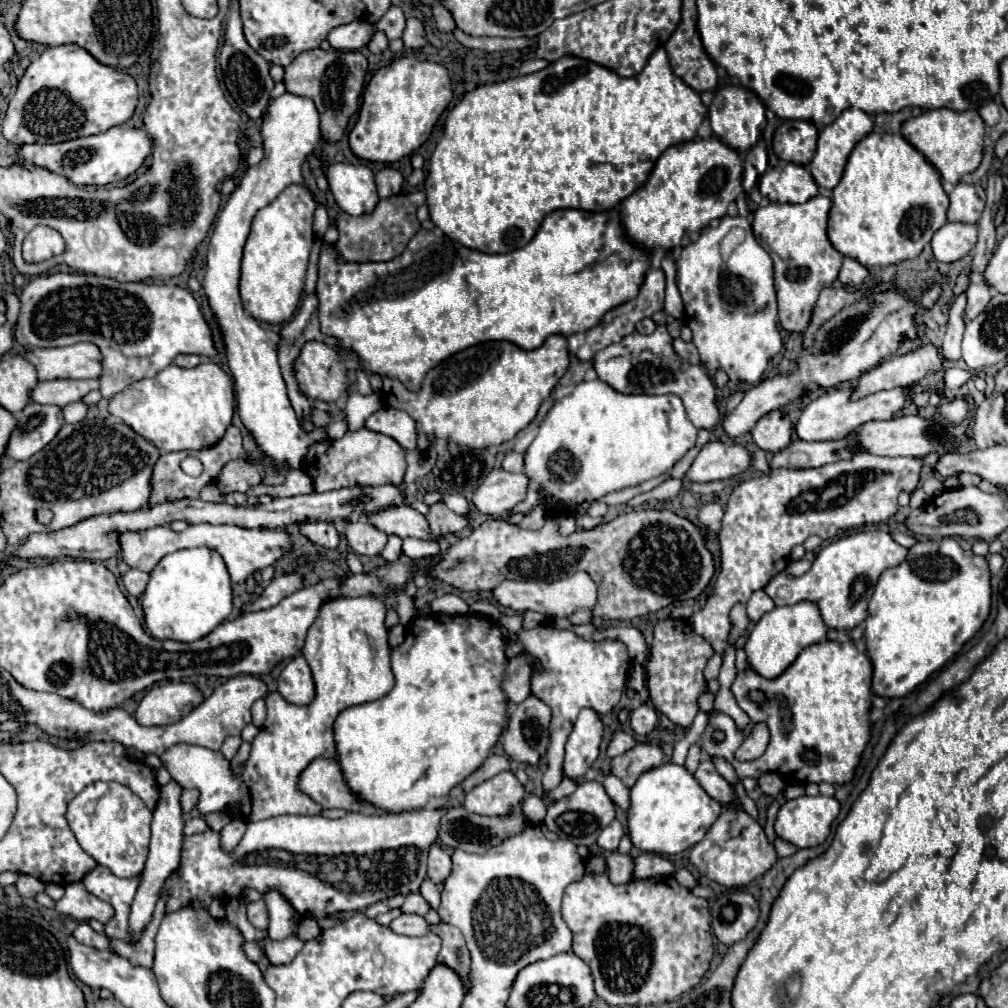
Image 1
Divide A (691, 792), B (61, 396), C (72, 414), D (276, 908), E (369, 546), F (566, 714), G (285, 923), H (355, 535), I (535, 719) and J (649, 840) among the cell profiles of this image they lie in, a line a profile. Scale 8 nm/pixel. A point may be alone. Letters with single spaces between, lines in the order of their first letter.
A J
B
C
D G
E H
F
I

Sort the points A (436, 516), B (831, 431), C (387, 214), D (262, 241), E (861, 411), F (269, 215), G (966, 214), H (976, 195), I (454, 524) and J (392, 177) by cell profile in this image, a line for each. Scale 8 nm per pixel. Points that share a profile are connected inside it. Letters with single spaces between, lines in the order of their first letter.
A I
B E
C
D F
G H
J

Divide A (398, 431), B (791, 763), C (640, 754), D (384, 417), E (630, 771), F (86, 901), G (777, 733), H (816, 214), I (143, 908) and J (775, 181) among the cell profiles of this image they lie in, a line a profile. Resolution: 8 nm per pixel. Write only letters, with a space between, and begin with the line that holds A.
A D
B G
C E
F
H
I
J

